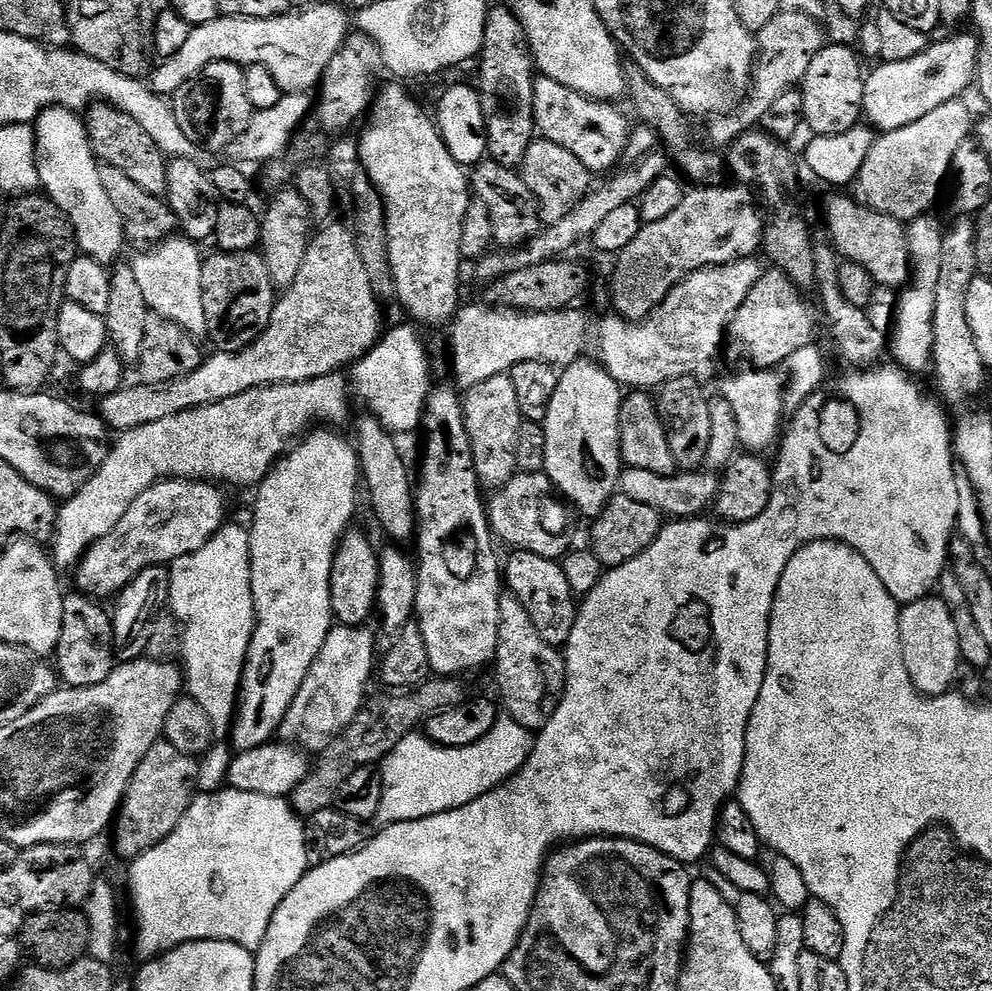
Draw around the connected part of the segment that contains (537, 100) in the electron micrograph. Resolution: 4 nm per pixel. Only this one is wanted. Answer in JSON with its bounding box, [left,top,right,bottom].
[532,75,630,174]

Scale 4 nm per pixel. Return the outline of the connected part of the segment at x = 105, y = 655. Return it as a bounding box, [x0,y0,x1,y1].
[54,594,116,688]

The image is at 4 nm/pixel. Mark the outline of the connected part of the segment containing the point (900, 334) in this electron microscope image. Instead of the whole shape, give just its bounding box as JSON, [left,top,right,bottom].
[890,214,945,374]

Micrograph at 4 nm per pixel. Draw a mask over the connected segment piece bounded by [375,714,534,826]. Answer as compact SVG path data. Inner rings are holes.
M507 714L497 719L486 738L478 738L470 746L443 748L424 734L402 738L379 765L382 806L378 806L375 823L387 826L400 820L421 820L474 802L512 777L530 758L533 743L533 729L514 722Z

